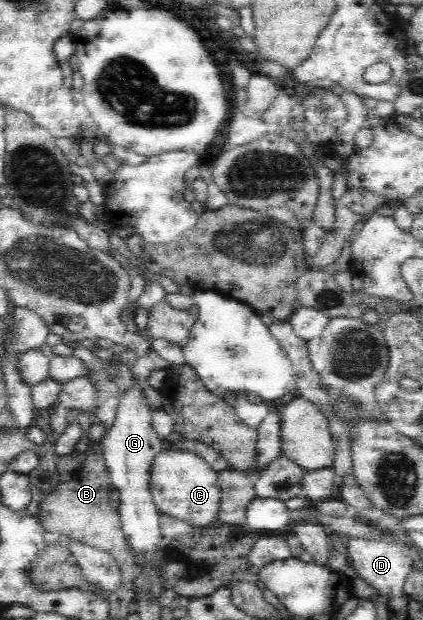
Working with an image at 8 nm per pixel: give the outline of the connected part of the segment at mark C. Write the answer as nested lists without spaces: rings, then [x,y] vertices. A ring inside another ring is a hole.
[[[165,449],[157,454],[150,471],[150,490],[159,512],[182,519],[193,527],[217,524],[220,510],[221,488],[216,472],[195,452]]]

